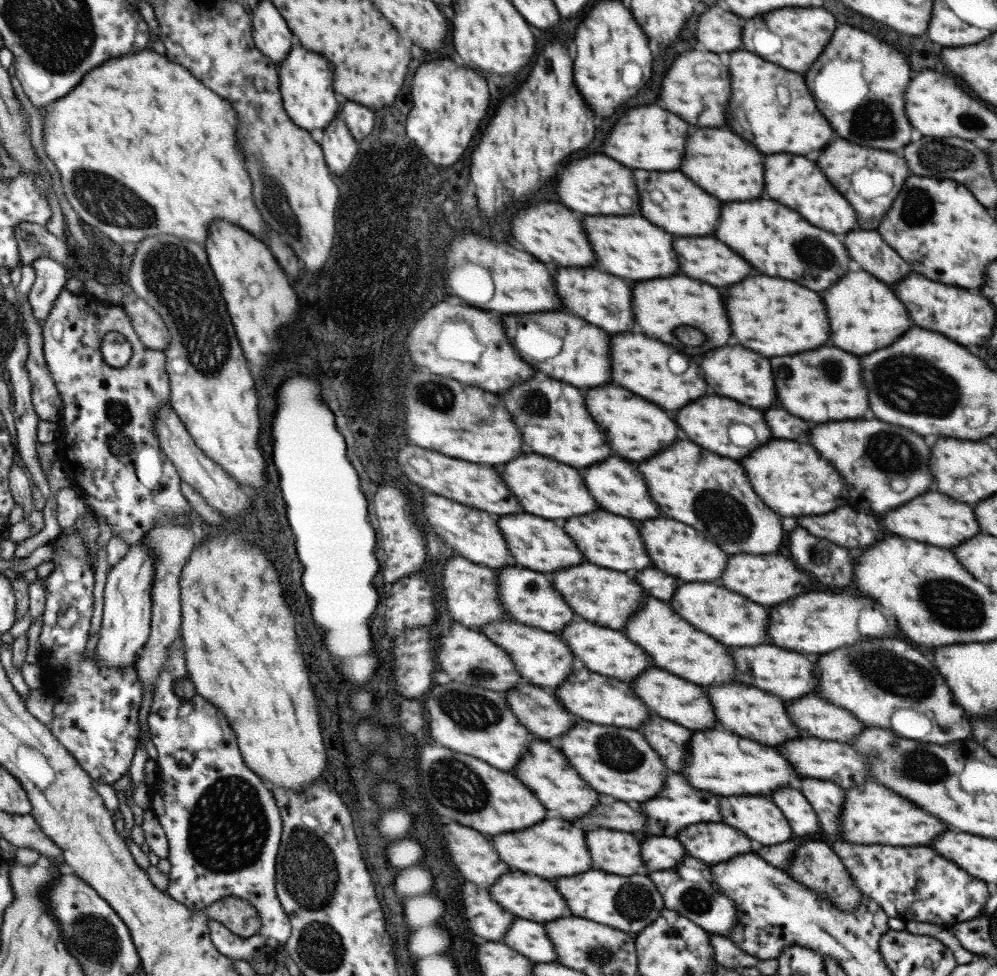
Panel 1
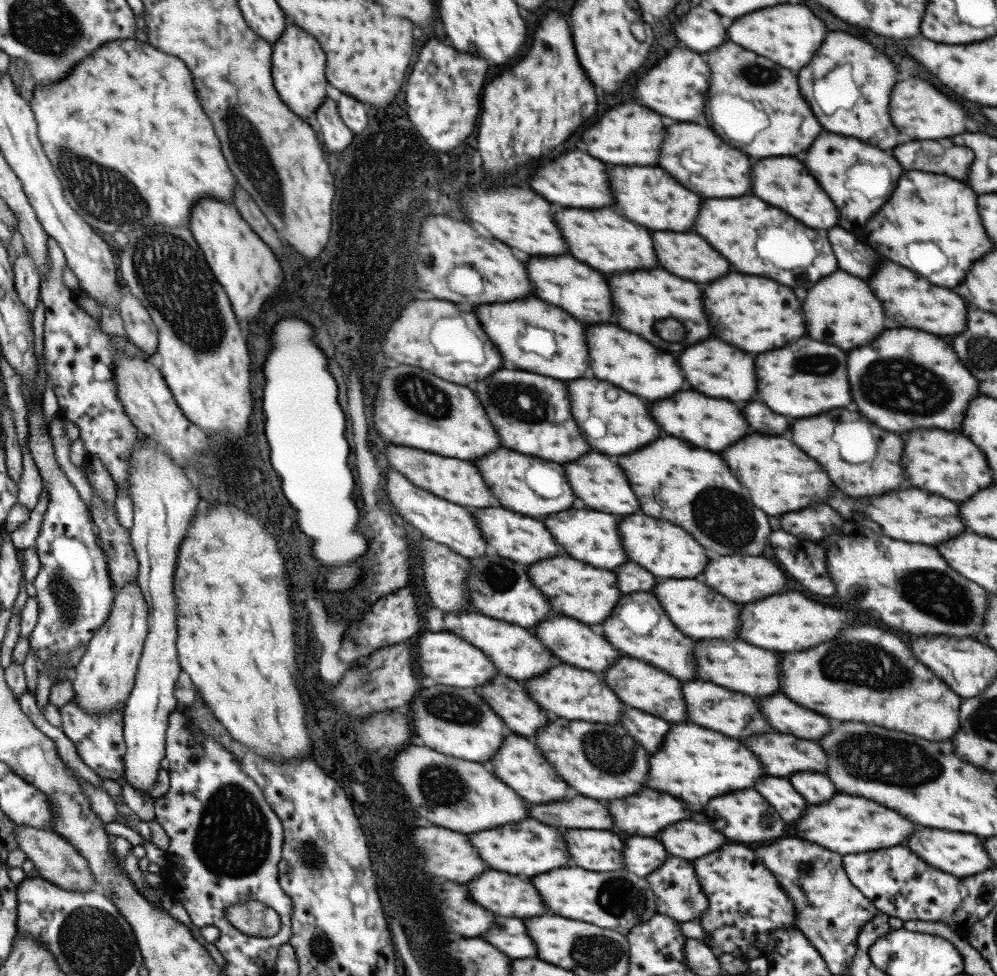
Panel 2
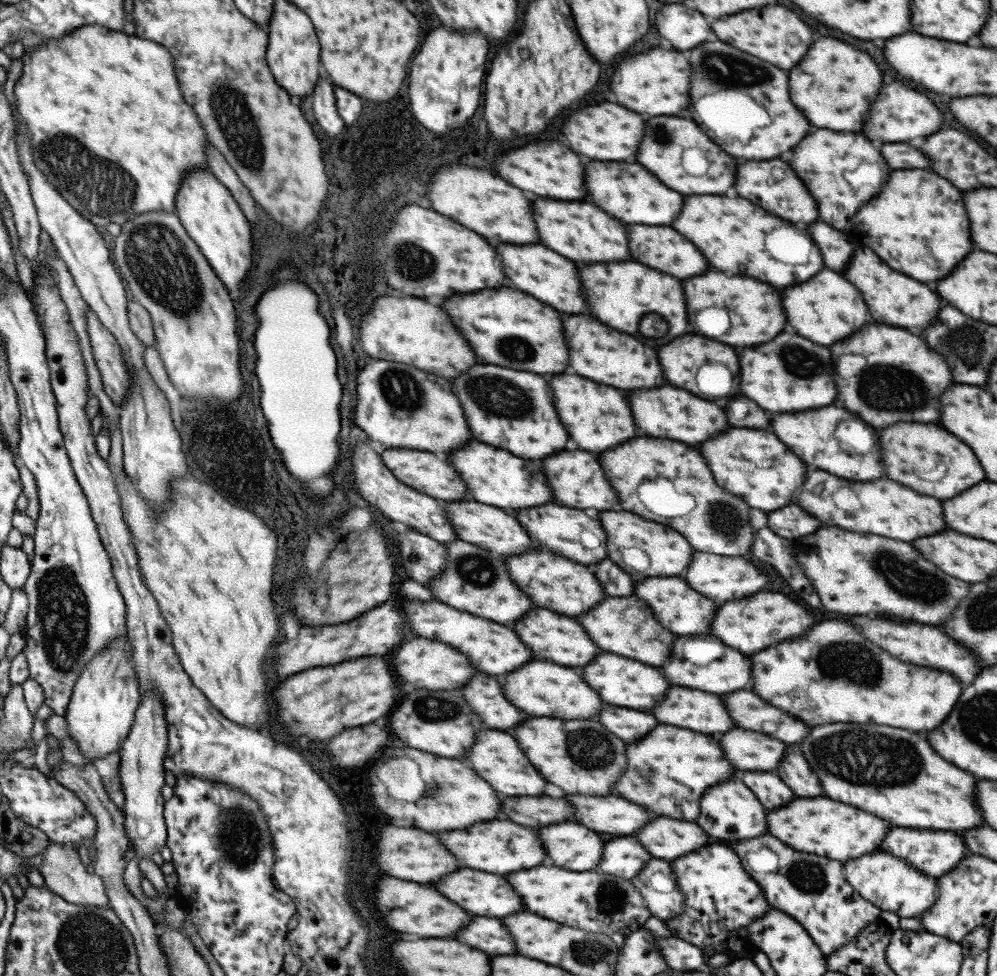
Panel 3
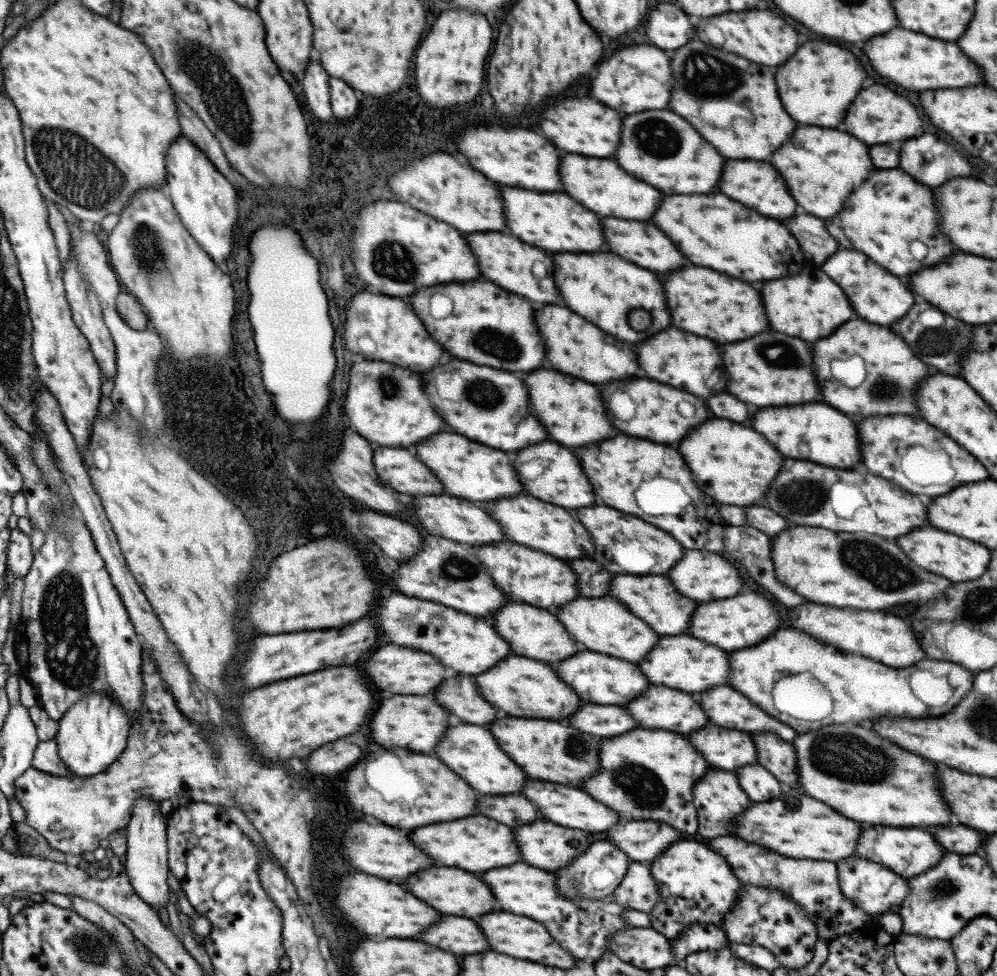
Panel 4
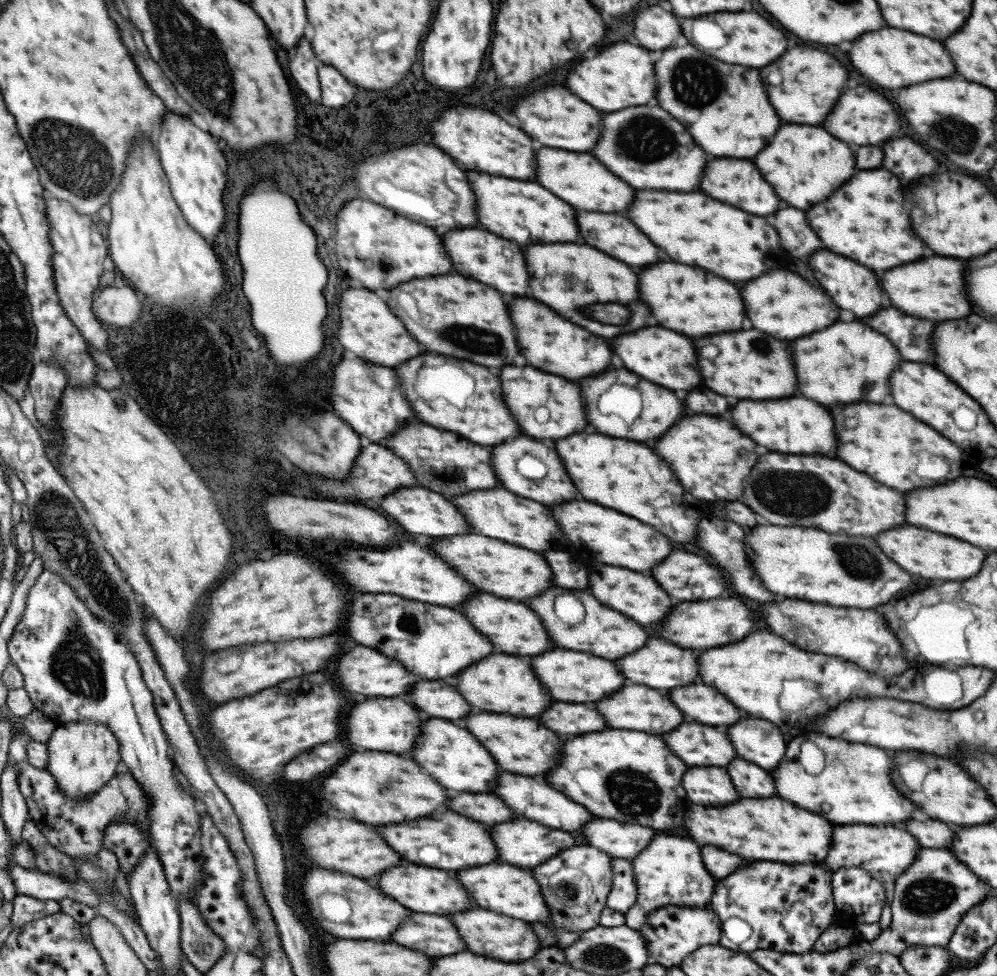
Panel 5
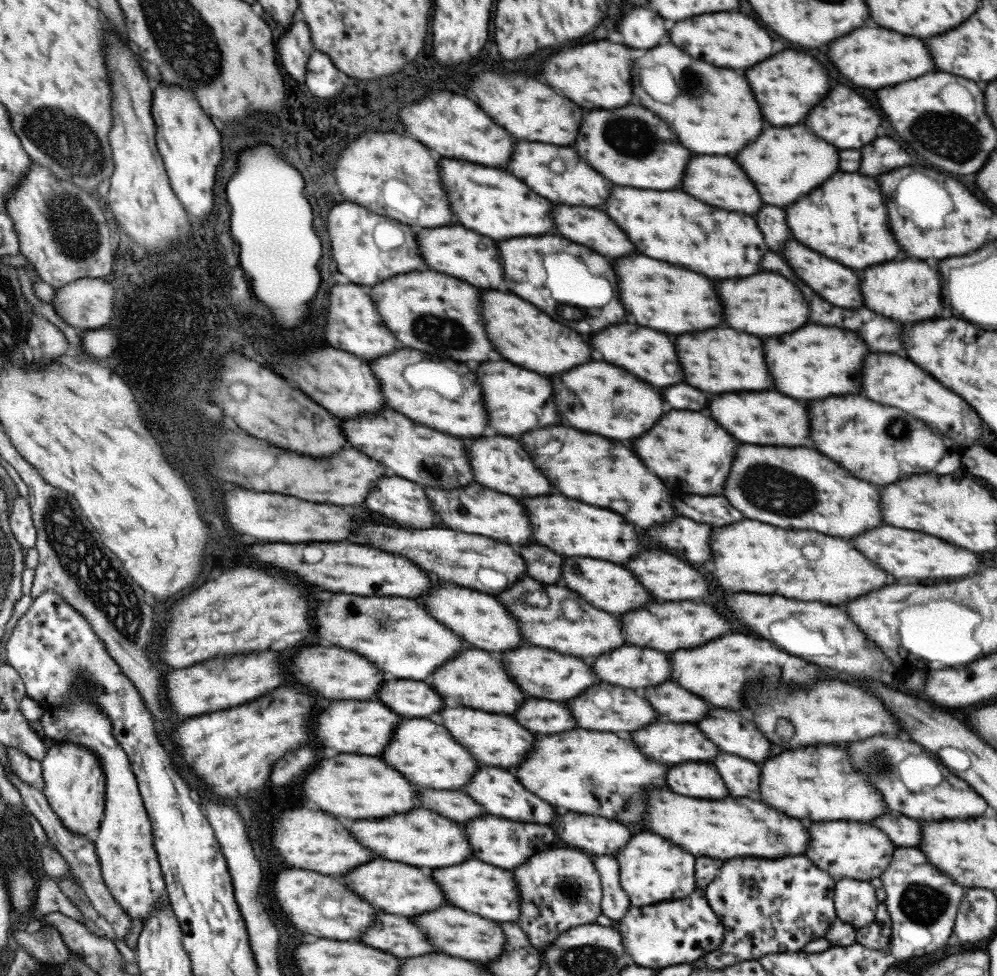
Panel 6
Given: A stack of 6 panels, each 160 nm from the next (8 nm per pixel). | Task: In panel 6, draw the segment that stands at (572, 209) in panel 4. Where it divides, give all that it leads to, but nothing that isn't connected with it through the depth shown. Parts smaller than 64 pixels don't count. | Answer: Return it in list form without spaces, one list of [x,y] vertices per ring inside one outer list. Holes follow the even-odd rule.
[[[441,158],[439,178],[443,182],[443,188],[447,188],[447,200],[451,212],[455,214],[457,224],[461,224],[467,230],[475,230],[477,234],[483,234],[493,240],[505,240],[515,236],[537,236],[537,234],[549,234],[553,230],[551,220],[547,216],[551,202],[537,196],[523,182],[519,182],[517,178],[513,178],[503,170],[487,166],[481,168],[471,162]]]

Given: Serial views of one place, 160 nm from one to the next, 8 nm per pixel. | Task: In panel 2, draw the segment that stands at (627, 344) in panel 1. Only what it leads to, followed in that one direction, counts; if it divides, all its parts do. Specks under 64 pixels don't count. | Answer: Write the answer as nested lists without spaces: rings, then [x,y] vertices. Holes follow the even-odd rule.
[[[589,324],[587,326],[587,352],[591,374],[597,380],[611,382],[617,388],[623,388],[629,394],[635,394],[645,400],[663,400],[679,390],[685,390],[685,380],[675,358],[649,342],[641,340],[635,334],[629,334],[611,324]]]

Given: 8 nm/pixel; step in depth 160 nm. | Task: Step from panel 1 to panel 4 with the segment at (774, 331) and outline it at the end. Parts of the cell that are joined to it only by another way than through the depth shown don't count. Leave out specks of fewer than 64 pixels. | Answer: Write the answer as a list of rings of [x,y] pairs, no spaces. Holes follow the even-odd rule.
[[[689,266],[673,270],[671,280],[667,276],[661,278],[661,286],[671,314],[671,324],[683,332],[691,332],[695,336],[711,338],[717,342],[737,342],[767,330],[759,292],[745,282],[713,270]]]

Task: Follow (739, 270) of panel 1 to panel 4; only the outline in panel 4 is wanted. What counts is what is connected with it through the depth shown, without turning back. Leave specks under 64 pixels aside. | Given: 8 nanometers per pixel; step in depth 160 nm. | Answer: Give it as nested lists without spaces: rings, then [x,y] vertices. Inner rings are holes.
[[[601,218],[603,222],[603,238],[607,242],[609,252],[615,252],[617,256],[635,262],[637,266],[643,266],[647,270],[657,270],[657,272],[669,272],[677,270],[687,264],[687,260],[679,254],[679,250],[671,244],[671,240],[659,232],[657,228],[637,222],[637,220],[619,220],[619,218]]]

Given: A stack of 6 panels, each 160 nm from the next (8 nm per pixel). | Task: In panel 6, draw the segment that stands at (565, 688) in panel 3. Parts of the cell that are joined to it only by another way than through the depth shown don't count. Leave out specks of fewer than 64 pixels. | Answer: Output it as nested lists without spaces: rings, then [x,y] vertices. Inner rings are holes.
[[[463,650],[455,658],[449,658],[445,666],[439,666],[435,674],[431,674],[429,686],[443,698],[453,698],[461,706],[471,706],[475,710],[493,712],[493,714],[511,714],[521,702],[523,694],[517,690],[517,686],[511,682],[511,678],[503,672],[501,662],[489,656],[489,652],[483,650]]]

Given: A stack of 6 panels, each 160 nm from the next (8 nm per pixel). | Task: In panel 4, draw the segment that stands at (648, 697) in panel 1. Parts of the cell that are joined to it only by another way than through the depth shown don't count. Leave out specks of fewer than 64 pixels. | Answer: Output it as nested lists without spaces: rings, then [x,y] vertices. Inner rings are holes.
[[[587,650],[577,652],[571,658],[565,658],[563,662],[557,662],[555,670],[559,670],[559,678],[563,678],[567,686],[571,686],[571,690],[579,696],[579,700],[583,702],[593,700],[593,704],[625,704],[631,698],[639,696],[649,686],[649,682],[643,678],[643,674],[635,664]]]

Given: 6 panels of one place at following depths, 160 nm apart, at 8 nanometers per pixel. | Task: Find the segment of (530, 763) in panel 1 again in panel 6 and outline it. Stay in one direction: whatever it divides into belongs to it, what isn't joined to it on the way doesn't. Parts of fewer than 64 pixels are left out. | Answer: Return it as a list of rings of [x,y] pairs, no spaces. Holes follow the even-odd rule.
[[[413,718],[399,722],[391,742],[381,754],[383,762],[393,770],[403,772],[403,776],[417,788],[435,788],[435,790],[459,790],[469,782],[471,774],[477,770],[477,762],[459,746],[443,726],[437,726],[429,720]]]

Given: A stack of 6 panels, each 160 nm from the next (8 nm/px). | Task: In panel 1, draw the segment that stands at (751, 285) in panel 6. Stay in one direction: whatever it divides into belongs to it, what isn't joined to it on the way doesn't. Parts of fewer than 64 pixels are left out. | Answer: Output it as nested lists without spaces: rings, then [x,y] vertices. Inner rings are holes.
[[[863,270],[847,272],[831,288],[821,290],[819,296],[823,298],[825,314],[831,326],[829,342],[845,352],[869,354],[877,348],[891,344],[897,336],[901,336],[909,328],[907,312],[901,306],[901,302],[893,296],[893,292],[885,284],[881,284],[877,278]]]

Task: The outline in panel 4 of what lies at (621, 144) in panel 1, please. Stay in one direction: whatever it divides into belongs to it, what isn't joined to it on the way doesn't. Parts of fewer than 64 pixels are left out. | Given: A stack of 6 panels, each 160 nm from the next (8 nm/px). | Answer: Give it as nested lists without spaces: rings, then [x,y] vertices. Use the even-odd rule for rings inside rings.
[[[567,98],[545,106],[539,114],[539,124],[545,136],[565,152],[593,158],[607,158],[615,152],[615,146],[619,144],[621,116],[615,110],[589,98]]]

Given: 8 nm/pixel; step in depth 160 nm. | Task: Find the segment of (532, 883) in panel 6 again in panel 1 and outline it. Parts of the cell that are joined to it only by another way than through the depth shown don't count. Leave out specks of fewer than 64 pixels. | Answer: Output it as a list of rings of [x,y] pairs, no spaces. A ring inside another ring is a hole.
[[[659,836],[659,838],[645,838],[641,842],[643,864],[649,873],[673,868],[681,858],[685,858],[685,850],[675,838]]]

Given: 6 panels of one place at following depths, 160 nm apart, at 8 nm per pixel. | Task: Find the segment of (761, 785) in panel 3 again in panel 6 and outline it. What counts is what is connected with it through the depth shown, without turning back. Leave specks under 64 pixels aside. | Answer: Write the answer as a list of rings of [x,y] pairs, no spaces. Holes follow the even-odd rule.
[[[717,754],[713,764],[731,796],[747,796],[747,798],[759,796],[757,792],[759,768],[755,763],[731,754]]]

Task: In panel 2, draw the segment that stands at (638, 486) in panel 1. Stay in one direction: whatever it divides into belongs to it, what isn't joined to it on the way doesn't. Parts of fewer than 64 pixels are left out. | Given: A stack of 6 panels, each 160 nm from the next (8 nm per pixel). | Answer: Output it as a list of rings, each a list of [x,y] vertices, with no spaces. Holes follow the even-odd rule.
[[[589,452],[583,454],[583,458],[577,458],[575,462],[565,462],[563,470],[575,498],[579,498],[585,506],[607,514],[633,514],[639,508],[623,472],[617,468],[615,462],[609,462],[609,458]]]

